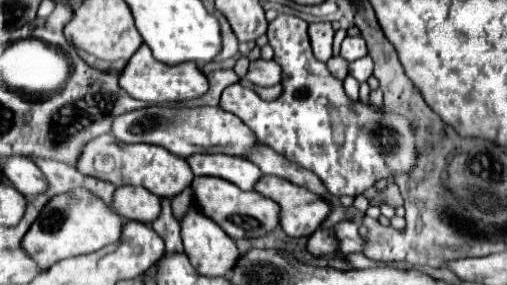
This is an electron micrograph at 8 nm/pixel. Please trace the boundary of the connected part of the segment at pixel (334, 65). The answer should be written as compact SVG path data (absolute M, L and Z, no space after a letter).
M332 56L328 62L326 62L328 70L338 78L338 80L344 80L346 74L348 74L348 62L340 56Z

